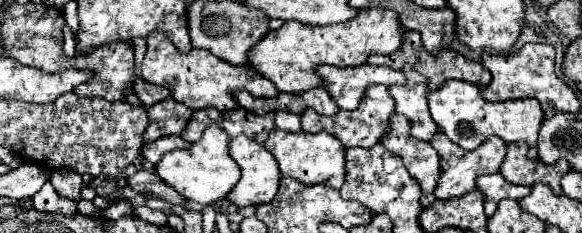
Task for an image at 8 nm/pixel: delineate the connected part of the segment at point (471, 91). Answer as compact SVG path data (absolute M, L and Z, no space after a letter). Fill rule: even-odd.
M446 81L442 89L432 91L428 95L428 105L430 105L430 113L436 121L436 125L442 129L442 133L446 133L448 139L452 139L462 149L472 151L482 141L496 135L496 137L504 139L506 143L524 141L530 147L528 157L538 159L536 139L538 139L540 125L544 121L544 113L542 113L542 107L538 105L538 99L526 97L526 99L518 99L518 101L488 103L482 97L478 85L470 85L468 81Z

